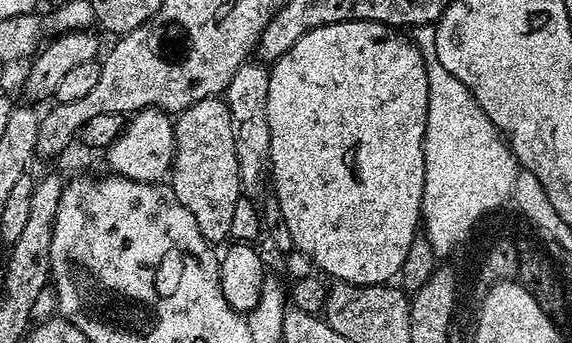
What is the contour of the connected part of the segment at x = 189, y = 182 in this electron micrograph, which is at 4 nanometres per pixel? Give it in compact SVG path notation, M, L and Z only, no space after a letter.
M209 96L177 113L174 125L174 162L169 187L192 214L200 234L211 246L229 237L232 214L242 191L233 148L232 122L225 99Z

